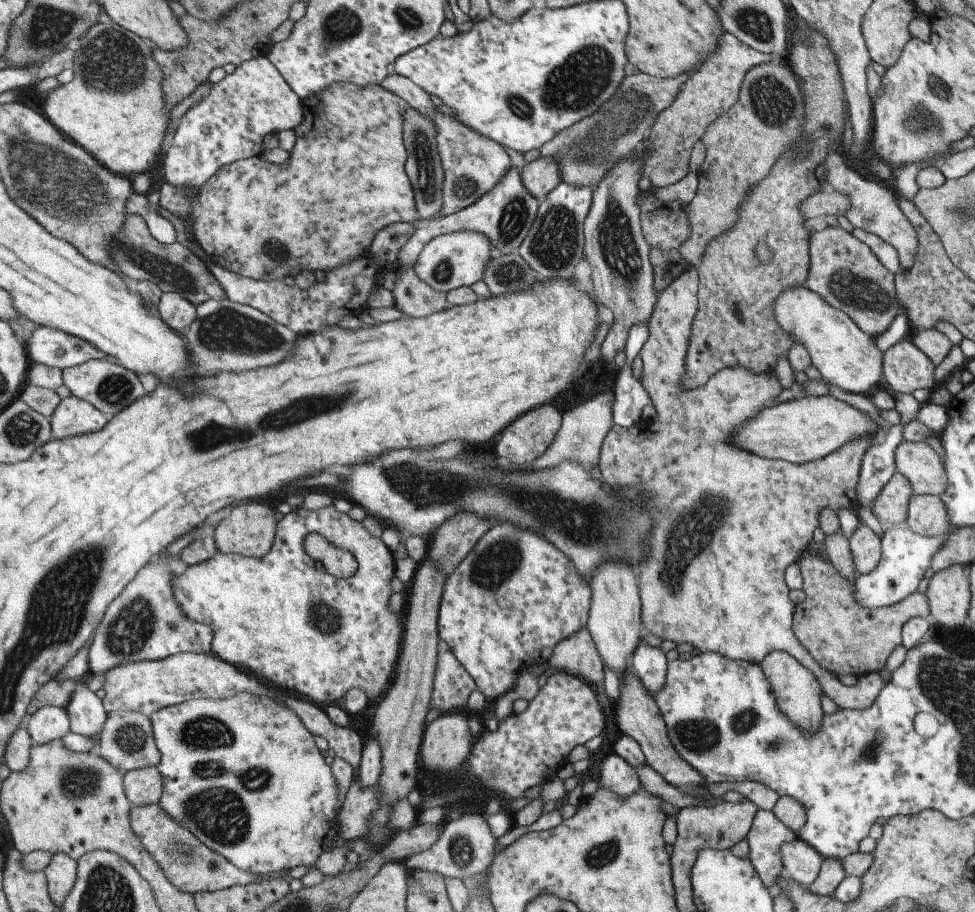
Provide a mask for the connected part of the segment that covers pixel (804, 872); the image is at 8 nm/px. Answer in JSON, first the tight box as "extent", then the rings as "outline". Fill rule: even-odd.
{"extent":[779,838,823,888],"outline":[[[795,838],[781,844],[779,847],[779,854],[783,874],[787,877],[791,877],[795,884],[807,888],[811,882],[815,880],[823,858],[821,858],[820,854],[814,848],[811,848],[810,844],[807,844],[804,840]]]}

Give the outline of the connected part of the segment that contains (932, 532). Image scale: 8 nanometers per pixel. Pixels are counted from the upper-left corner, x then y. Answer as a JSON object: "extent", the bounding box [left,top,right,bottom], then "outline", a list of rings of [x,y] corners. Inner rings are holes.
{"extent":[903,495,948,537],"outline":[[[911,495],[903,524],[915,534],[936,537],[948,532],[948,514],[943,501],[933,495]]]}

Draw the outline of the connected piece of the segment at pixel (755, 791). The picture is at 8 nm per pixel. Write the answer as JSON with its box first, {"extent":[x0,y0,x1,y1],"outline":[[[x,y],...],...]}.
{"extent":[703,780,778,811],"outline":[[[743,780],[743,782],[719,782],[711,785],[703,782],[706,791],[713,797],[722,796],[727,791],[739,793],[743,798],[753,802],[758,809],[771,811],[778,794],[761,784],[761,782],[753,782],[753,780]]]}

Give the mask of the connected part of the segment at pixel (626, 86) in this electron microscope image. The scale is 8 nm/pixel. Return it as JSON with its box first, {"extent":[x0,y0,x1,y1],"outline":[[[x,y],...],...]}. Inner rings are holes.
{"extent":[538,69,695,190],"outline":[[[691,69],[671,78],[647,73],[625,75],[614,95],[597,111],[560,130],[551,140],[544,142],[538,148],[540,156],[556,160],[561,181],[570,185],[587,186],[593,190],[607,169],[647,138],[657,113],[671,104],[682,84],[695,71]]]}

